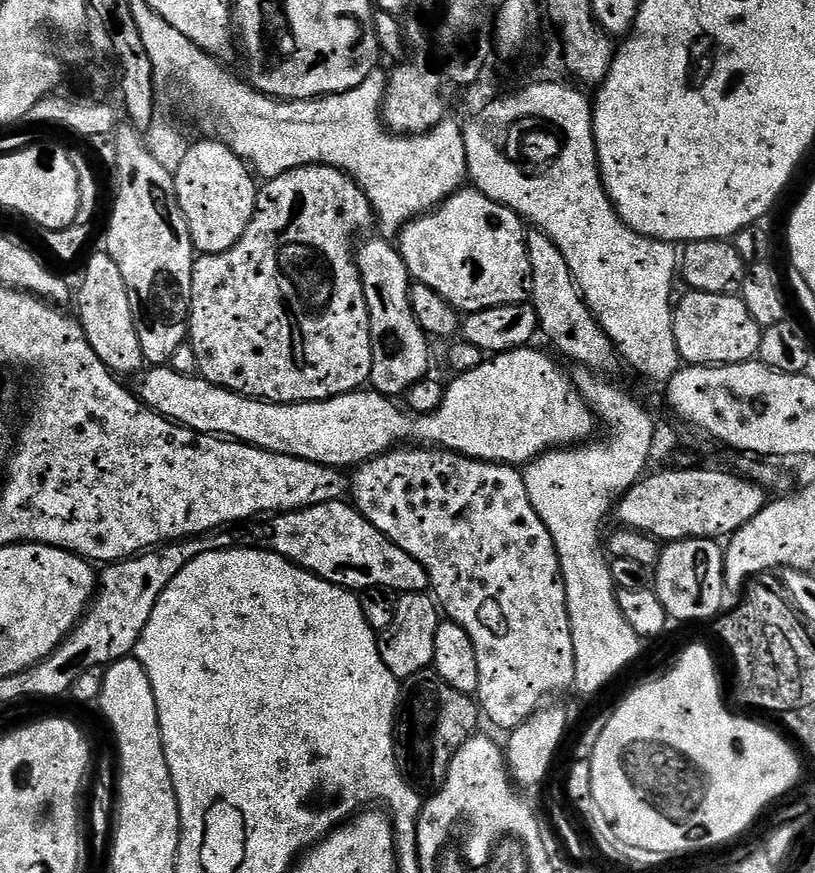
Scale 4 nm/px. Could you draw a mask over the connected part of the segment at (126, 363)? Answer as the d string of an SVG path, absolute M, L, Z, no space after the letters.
M99 250L88 261L86 260L83 261L83 264L85 263L84 277L80 280L80 293L76 296L76 304L80 307L78 319L84 331L84 337L88 339L90 346L94 346L94 354L98 354L98 358L102 358L104 365L113 374L120 378L132 375L135 377L145 371L146 363L142 354L141 343L138 342L138 332L135 330L134 313L131 310L125 279L122 278L117 262L114 262L114 259L108 256L104 250Z

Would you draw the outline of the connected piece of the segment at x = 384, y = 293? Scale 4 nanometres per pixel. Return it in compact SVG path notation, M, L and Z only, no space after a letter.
M387 239L368 240L359 245L355 253L356 269L360 272L360 281L366 294L366 306L370 314L370 330L372 331L372 378L371 387L389 398L403 397L419 380L425 379L428 372L428 343L430 337L422 330L418 318L414 318L414 310L410 306L410 294L413 281L408 274L406 262L400 256L400 249Z

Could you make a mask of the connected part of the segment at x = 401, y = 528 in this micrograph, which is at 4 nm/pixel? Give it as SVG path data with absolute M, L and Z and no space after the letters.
M397 446L390 452L383 452L373 460L359 465L350 476L351 503L365 516L386 538L390 538L410 558L414 558L424 567L428 575L431 595L434 597L441 613L453 620L474 642L474 650L478 654L478 697L480 711L485 721L489 720L496 728L511 730L530 719L537 708L545 703L547 696L555 692L571 689L576 683L574 670L574 638L570 630L570 614L566 606L566 590L564 580L560 577L560 563L554 542L550 538L550 530L542 526L542 518L534 514L534 506L530 506L530 494L526 494L523 475L511 464L501 464L491 460L471 460L469 456L461 456L459 452L441 450L435 446Z

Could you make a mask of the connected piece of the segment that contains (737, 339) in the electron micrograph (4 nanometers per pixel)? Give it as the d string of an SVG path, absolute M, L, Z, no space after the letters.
M690 290L682 306L674 309L672 325L680 359L688 366L744 364L760 351L761 326L754 322L739 295L706 294Z

